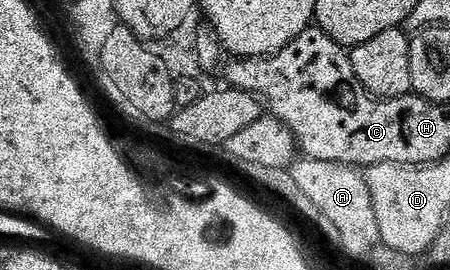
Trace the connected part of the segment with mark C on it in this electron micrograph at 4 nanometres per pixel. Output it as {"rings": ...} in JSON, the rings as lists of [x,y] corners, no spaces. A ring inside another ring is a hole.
{"rings":[[[316,26],[306,28],[286,48],[279,50],[274,56],[250,56],[234,59],[232,62],[234,64],[225,72],[226,78],[229,79],[228,87],[237,88],[256,97],[272,115],[293,132],[298,149],[308,159],[326,160],[329,163],[354,168],[368,168],[375,164],[421,164],[421,158],[423,158],[421,152],[409,150],[403,144],[399,122],[395,116],[397,112],[393,110],[393,104],[383,103],[381,98],[370,94],[365,89],[354,74],[346,49],[336,44],[322,28]],[[337,60],[342,60],[341,76],[332,76],[329,68],[335,67]]]}

